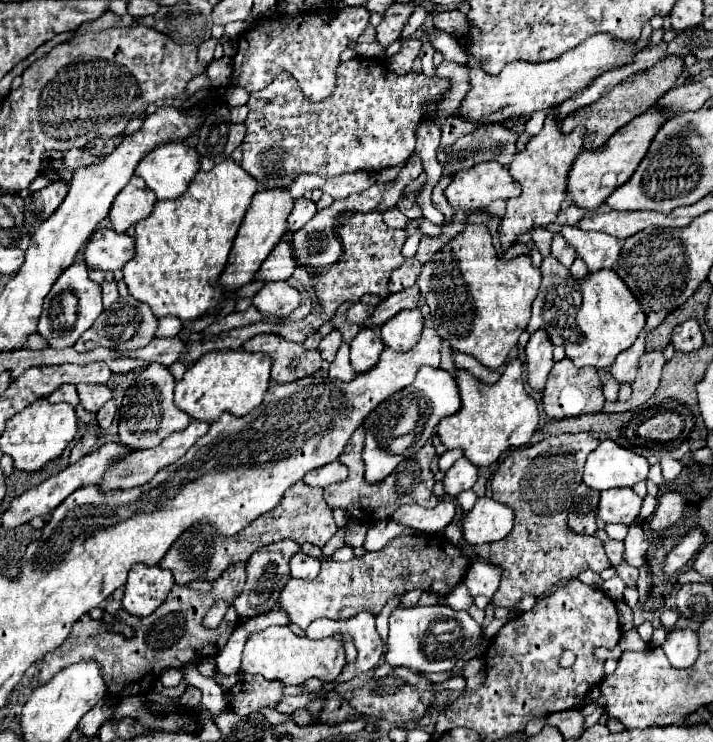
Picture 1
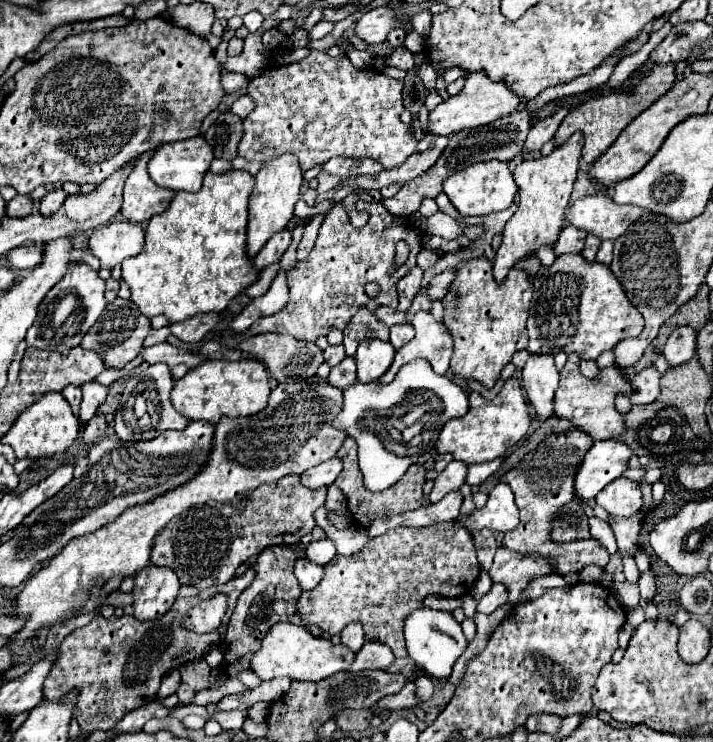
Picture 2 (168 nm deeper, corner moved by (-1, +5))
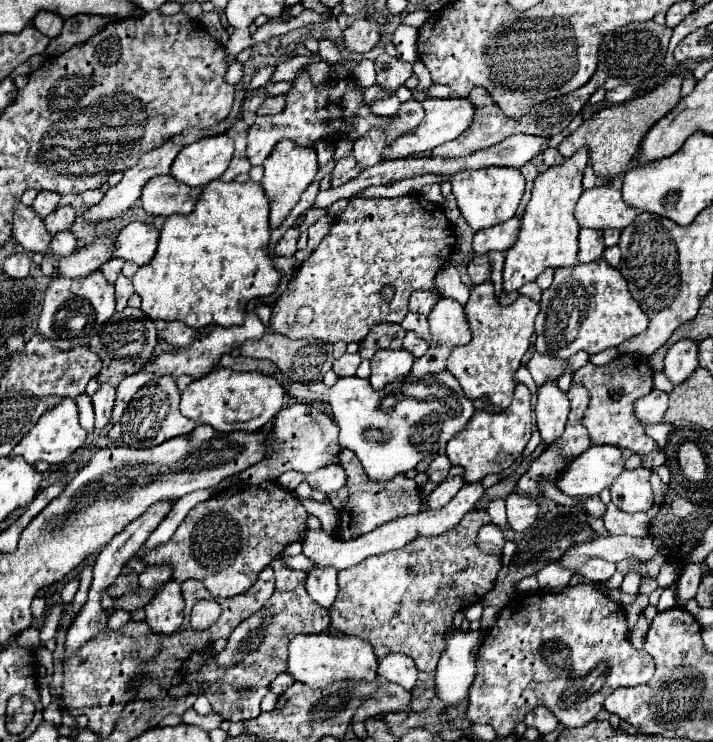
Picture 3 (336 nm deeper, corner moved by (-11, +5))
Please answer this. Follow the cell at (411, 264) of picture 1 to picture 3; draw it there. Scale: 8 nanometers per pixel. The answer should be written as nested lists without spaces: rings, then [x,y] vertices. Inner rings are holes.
[[[418,289],[418,291],[412,291],[412,295],[410,295],[410,311],[428,315],[438,299],[440,299],[438,293],[434,293],[432,289]]]

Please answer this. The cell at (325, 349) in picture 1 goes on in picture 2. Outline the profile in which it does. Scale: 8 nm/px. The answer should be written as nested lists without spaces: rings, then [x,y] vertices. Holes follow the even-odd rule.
[[[330,345],[326,351],[324,351],[324,357],[326,357],[326,363],[330,365],[330,367],[334,367],[334,365],[338,365],[344,357],[346,357],[346,353],[344,353],[344,345]]]

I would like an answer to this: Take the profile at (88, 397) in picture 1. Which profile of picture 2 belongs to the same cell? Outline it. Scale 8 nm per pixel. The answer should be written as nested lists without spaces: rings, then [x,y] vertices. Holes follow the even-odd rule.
[[[90,381],[86,385],[82,385],[82,407],[80,407],[80,421],[86,425],[98,411],[98,407],[104,403],[106,399],[106,387],[96,383],[96,381]]]

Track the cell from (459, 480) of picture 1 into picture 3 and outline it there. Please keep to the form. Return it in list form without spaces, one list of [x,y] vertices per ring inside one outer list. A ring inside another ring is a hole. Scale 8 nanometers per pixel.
[[[456,475],[456,477],[448,477],[446,481],[442,481],[428,497],[428,507],[430,509],[440,509],[444,505],[448,505],[448,501],[458,493],[458,489],[464,485],[464,477]]]

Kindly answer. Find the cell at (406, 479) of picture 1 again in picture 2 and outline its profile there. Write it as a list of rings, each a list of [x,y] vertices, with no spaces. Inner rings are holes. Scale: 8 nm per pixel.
[[[350,437],[342,443],[342,447],[338,449],[336,457],[344,463],[344,469],[338,475],[336,485],[344,491],[346,501],[348,501],[348,509],[352,513],[352,519],[362,529],[368,527],[376,517],[390,515],[390,513],[406,513],[406,511],[414,511],[414,509],[420,509],[422,507],[422,497],[424,497],[422,495],[422,487],[424,487],[424,481],[426,481],[426,477],[424,477],[426,475],[426,469],[422,465],[412,465],[404,473],[404,477],[398,483],[394,483],[390,489],[380,491],[380,493],[370,493],[362,485],[362,473],[358,473],[358,463],[356,463],[356,453],[354,453],[354,441],[350,441]]]

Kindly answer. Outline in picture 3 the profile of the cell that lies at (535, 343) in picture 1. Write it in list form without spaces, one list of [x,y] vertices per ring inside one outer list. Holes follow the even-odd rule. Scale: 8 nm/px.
[[[546,381],[538,389],[538,399],[536,399],[534,411],[536,411],[538,431],[544,439],[544,443],[550,445],[564,431],[568,411],[570,411],[568,395],[558,387],[556,381]]]

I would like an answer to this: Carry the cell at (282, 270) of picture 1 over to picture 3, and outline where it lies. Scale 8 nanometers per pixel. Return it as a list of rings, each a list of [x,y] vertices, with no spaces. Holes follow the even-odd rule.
[[[292,227],[286,231],[286,235],[278,241],[276,245],[276,255],[282,255],[282,257],[290,257],[296,253],[296,241],[298,241],[298,235],[300,235],[300,229],[298,227]]]

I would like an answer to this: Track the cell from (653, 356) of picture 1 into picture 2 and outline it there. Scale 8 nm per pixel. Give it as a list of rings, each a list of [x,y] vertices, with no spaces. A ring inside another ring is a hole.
[[[646,367],[632,381],[630,401],[634,405],[650,405],[656,401],[658,393],[660,393],[660,375],[654,367]]]

